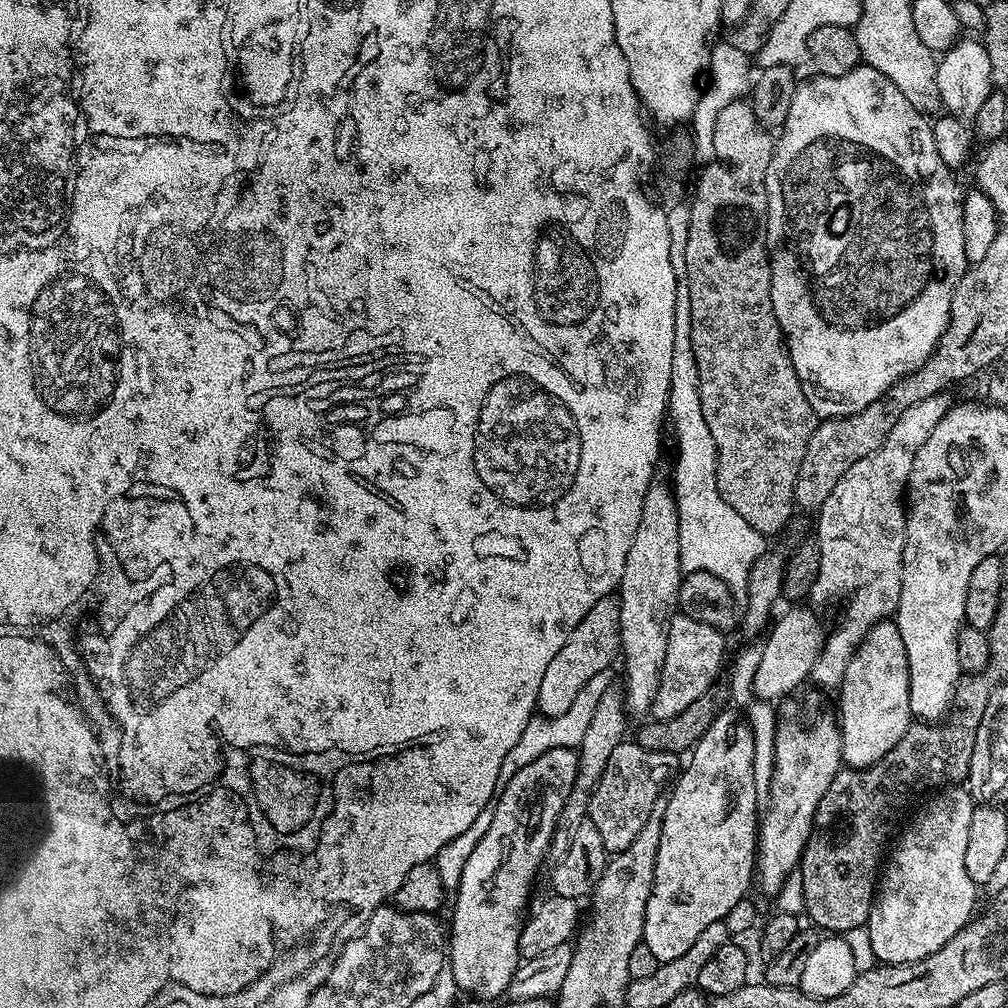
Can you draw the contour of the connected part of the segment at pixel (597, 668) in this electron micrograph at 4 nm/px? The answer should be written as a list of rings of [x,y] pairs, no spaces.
[[[613,594],[598,598],[598,602],[594,602],[594,606],[586,613],[586,618],[582,618],[582,622],[578,622],[578,626],[570,630],[570,638],[566,638],[562,650],[558,650],[558,654],[550,658],[550,666],[546,666],[546,674],[542,674],[542,686],[538,686],[536,699],[536,708],[541,717],[551,718],[570,710],[570,702],[578,698],[578,690],[582,690],[582,686],[586,686],[590,678],[608,672],[615,660],[617,663],[621,655],[621,622],[620,597]]]

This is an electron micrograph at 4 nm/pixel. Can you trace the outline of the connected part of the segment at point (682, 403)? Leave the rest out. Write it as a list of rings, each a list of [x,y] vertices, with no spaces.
[[[687,311],[674,314],[674,362],[668,391],[670,432],[676,435],[676,461],[672,464],[670,487],[678,506],[678,542],[680,543],[680,567],[685,573],[709,572],[718,574],[733,596],[748,595],[750,570],[759,556],[766,551],[766,537],[718,490],[718,454],[714,446],[714,434],[706,426],[702,415],[702,398],[698,394],[698,366],[694,362],[694,350],[690,346],[690,322]]]

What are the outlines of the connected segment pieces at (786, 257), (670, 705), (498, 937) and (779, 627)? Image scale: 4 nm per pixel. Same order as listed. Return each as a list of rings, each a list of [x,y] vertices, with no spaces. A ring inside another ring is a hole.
[[[861,62],[854,70],[841,76],[816,74],[813,77],[805,84],[804,81],[797,83],[794,102],[790,102],[790,114],[786,114],[783,129],[775,137],[770,166],[766,170],[768,246],[772,261],[772,305],[784,331],[784,345],[788,347],[790,362],[794,362],[798,382],[802,382],[806,402],[810,402],[817,417],[831,418],[858,414],[858,410],[864,410],[870,402],[882,398],[890,386],[927,362],[948,328],[952,292],[970,263],[963,246],[964,196],[952,177],[955,176],[953,169],[946,167],[942,158],[938,158],[929,117],[915,108],[910,98],[906,98],[906,94],[902,94],[902,90],[886,78],[886,74],[869,64]]]
[[[672,617],[668,641],[666,642],[666,660],[662,662],[660,681],[656,697],[652,703],[651,715],[657,720],[674,718],[674,714],[682,714],[686,706],[698,702],[702,694],[711,684],[717,683],[720,667],[724,664],[725,633],[714,630],[714,626],[706,626],[706,622],[694,622],[694,618]]]
[[[574,748],[546,750],[546,754],[534,758],[530,766],[522,766],[522,770],[518,770],[518,774],[514,774],[514,778],[510,778],[510,782],[499,789],[491,809],[490,826],[486,834],[482,834],[478,846],[474,846],[470,858],[466,858],[460,885],[454,889],[456,905],[452,908],[452,932],[450,928],[446,940],[446,964],[461,993],[469,992],[480,1000],[496,1000],[507,993],[510,982],[522,963],[518,938],[526,916],[525,909],[529,907],[528,895],[532,892],[532,879],[535,878],[536,871],[546,864],[558,814],[562,814],[562,806],[566,806],[566,798],[570,798],[574,778],[578,778],[578,760],[579,755]]]
[[[808,606],[789,607],[792,609],[785,616],[777,615],[776,625],[774,620],[767,629],[768,637],[764,640],[764,648],[759,649],[758,670],[750,677],[750,684],[759,699],[769,702],[779,701],[793,693],[790,691],[798,687],[804,679],[807,681],[812,673],[814,662],[819,658],[820,650],[824,646],[826,628],[820,625],[820,620],[811,612],[813,611],[811,607],[808,607],[809,609],[804,607]]]

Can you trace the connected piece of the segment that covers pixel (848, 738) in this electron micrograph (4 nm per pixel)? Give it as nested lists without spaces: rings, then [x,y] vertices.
[[[891,619],[880,620],[865,634],[863,642],[856,647],[846,666],[846,674],[840,683],[838,695],[843,763],[850,768],[874,766],[874,762],[886,758],[886,754],[890,754],[890,750],[894,750],[894,746],[902,742],[902,734],[906,734],[906,730],[914,722],[910,710],[910,670],[906,662],[906,645],[902,642],[902,634],[898,634],[898,626]]]

